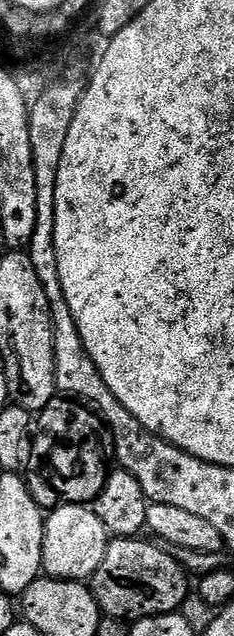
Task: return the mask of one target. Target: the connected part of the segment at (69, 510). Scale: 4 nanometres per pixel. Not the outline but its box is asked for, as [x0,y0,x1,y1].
[43,502,109,581]

